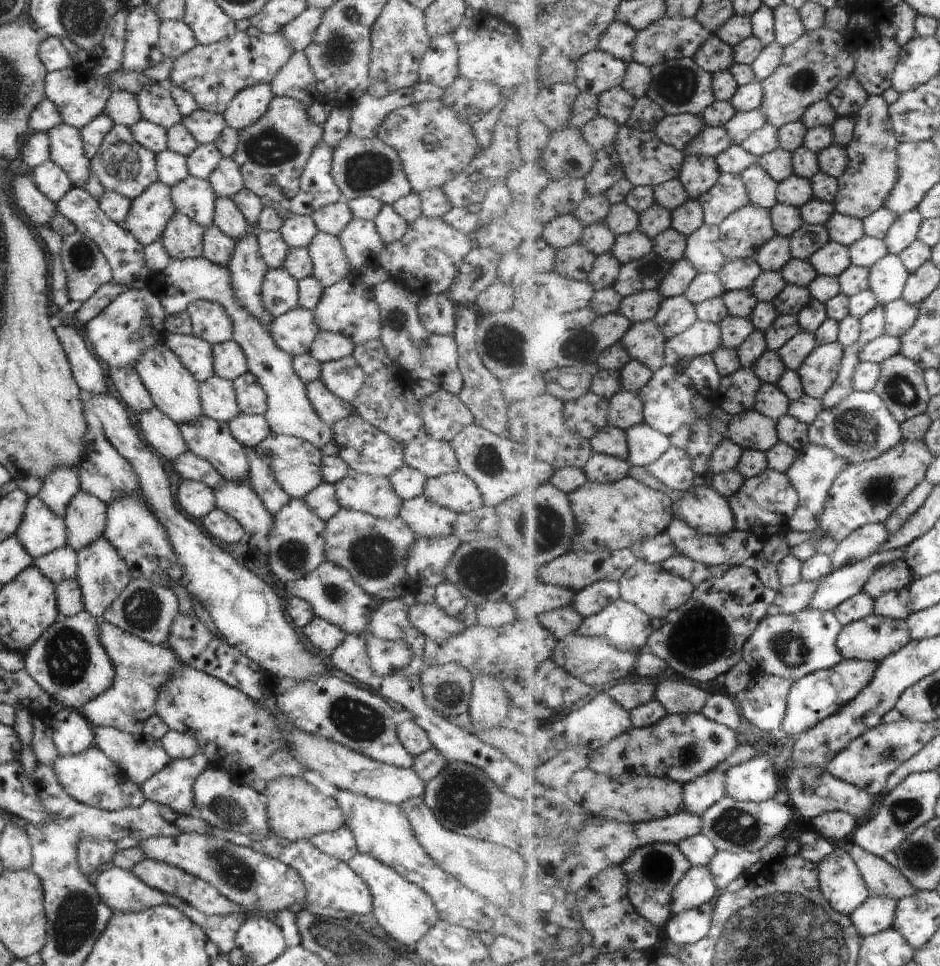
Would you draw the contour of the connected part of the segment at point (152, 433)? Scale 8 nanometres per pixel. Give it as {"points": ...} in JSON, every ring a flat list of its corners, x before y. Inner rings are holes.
{"points":[[156,407,140,411,138,422,142,428,143,439,165,456,168,462,175,461,189,451,180,434,179,426]]}

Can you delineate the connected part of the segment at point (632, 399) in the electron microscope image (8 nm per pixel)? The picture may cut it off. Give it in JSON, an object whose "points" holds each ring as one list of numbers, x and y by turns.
{"points":[[624,389,610,401,609,422,613,427,620,427,629,431,637,424,645,422,646,405,639,393]]}

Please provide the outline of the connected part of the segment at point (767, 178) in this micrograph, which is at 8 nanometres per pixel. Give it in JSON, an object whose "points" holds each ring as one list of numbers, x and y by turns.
{"points":[[760,163,745,170,743,177,752,204,772,210,779,203,779,182]]}

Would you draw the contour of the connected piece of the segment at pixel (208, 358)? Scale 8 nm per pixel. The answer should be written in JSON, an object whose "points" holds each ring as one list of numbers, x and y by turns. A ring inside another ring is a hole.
{"points":[[165,333,165,345,180,359,199,383,215,374,212,345,200,337]]}

